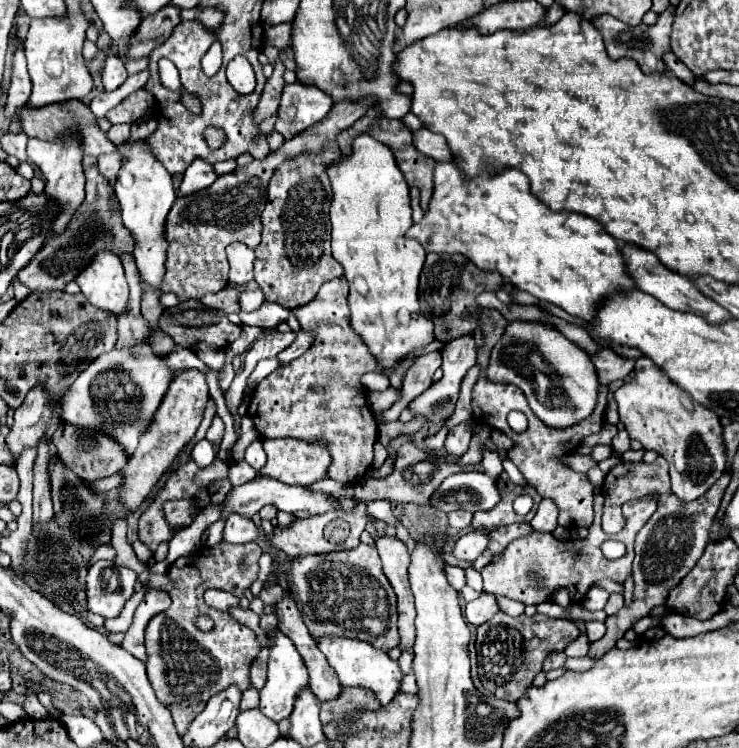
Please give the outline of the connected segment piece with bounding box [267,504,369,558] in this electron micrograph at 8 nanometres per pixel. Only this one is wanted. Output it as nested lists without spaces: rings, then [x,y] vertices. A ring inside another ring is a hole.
[[[357,504],[353,508],[353,512],[327,512],[321,516],[309,516],[309,518],[301,518],[295,520],[289,528],[275,528],[273,536],[267,536],[267,544],[285,552],[287,556],[295,558],[295,556],[305,556],[305,554],[319,554],[319,552],[337,552],[337,550],[351,550],[355,546],[359,546],[359,536],[365,530],[367,524],[367,506],[365,504]],[[343,522],[349,524],[349,534],[343,540]]]

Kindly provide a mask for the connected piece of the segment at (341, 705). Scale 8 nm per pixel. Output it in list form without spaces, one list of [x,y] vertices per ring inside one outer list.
[[[343,687],[341,694],[331,702],[321,704],[321,722],[327,724],[335,718],[351,718],[357,708],[377,710],[381,704],[375,700],[374,694],[363,688]]]

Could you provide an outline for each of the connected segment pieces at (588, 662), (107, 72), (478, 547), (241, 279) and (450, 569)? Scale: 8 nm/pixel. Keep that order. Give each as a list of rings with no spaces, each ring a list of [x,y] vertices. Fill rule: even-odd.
[[[583,656],[583,658],[567,658],[565,670],[567,670],[567,672],[585,672],[585,670],[589,670],[593,664],[595,664],[595,660],[591,660],[589,656]]]
[[[109,56],[107,62],[105,62],[105,68],[101,72],[101,78],[103,78],[103,86],[105,90],[117,90],[125,80],[127,80],[127,70],[125,70],[125,62],[117,56]]]
[[[471,530],[455,542],[453,556],[473,562],[481,556],[481,552],[487,548],[487,544],[489,544],[489,530]]]
[[[233,242],[227,248],[227,260],[229,260],[229,282],[231,284],[245,284],[253,280],[255,252],[251,248],[247,248],[241,242]]]
[[[447,564],[447,580],[453,588],[463,588],[465,586],[465,570]]]

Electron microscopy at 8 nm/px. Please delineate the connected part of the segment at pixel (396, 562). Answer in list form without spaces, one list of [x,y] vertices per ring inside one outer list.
[[[379,536],[375,540],[375,546],[379,550],[379,556],[383,560],[383,572],[387,580],[391,582],[397,604],[399,604],[399,636],[401,636],[401,650],[407,646],[413,646],[415,642],[415,604],[413,604],[413,592],[409,588],[409,550],[405,542],[401,542],[397,536]]]

